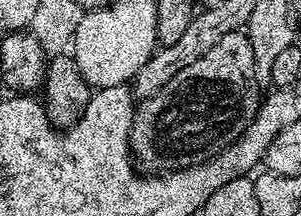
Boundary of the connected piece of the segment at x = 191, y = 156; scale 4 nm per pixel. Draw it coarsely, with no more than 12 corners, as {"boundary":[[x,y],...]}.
{"boundary":[[240,31],[135,106],[128,144],[152,175],[203,165],[249,123]]}

